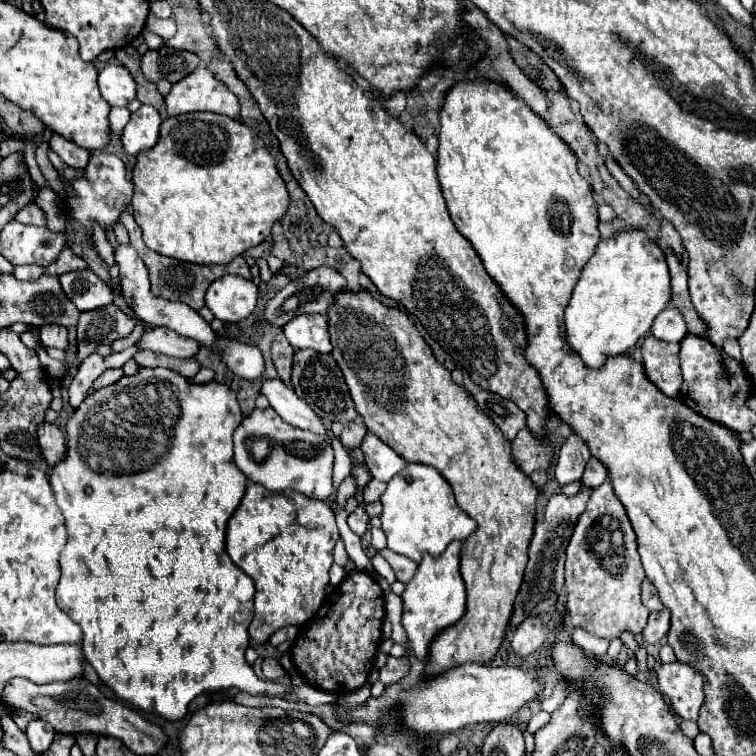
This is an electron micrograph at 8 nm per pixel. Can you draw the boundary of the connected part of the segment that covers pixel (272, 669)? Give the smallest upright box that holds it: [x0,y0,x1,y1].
[261,658,285,680]

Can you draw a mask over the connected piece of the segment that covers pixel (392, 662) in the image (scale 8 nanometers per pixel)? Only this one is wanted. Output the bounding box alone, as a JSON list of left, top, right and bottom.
[379,656,411,686]

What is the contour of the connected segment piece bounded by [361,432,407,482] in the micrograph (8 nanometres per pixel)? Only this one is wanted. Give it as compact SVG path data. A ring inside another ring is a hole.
M371 432L361 442L361 452L365 456L365 462L367 462L373 478L383 480L383 482L389 482L407 464L393 448L389 448L389 444L385 444L379 436L375 436Z

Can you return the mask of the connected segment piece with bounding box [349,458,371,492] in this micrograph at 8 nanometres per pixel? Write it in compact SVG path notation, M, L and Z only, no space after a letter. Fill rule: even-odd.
M351 458L351 472L349 472L349 478L355 480L357 492L363 492L363 490L367 488L369 480L371 480L369 470L365 468L365 464L363 464L363 462L357 462L357 460L353 460L353 458Z

